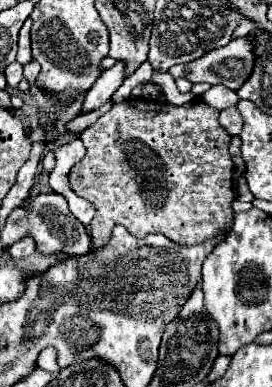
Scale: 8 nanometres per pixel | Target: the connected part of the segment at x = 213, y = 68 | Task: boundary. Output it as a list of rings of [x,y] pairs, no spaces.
[[[239,37],[239,39],[233,39],[227,47],[209,51],[207,55],[203,55],[203,57],[191,61],[191,63],[187,63],[187,65],[173,65],[173,67],[169,69],[169,73],[171,73],[175,79],[177,79],[177,77],[185,77],[185,79],[189,79],[191,83],[197,83],[197,85],[193,85],[191,93],[193,93],[195,97],[201,97],[211,85],[217,85],[217,83],[219,83],[219,85],[225,85],[225,87],[229,87],[229,89],[233,89],[233,91],[237,91],[237,89],[249,79],[249,75],[251,75],[251,71],[253,71],[253,65],[255,65],[253,41],[251,41],[251,37]]]

